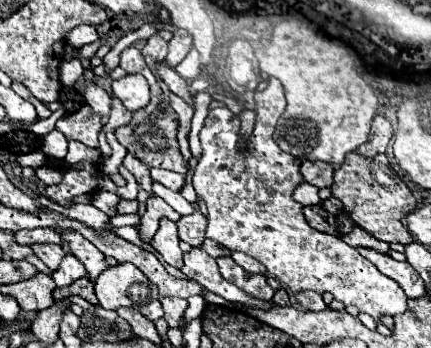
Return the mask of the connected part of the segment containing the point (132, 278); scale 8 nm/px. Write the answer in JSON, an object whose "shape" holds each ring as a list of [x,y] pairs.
{"shape":[[[122,263],[108,267],[98,275],[98,281],[94,281],[94,291],[104,309],[134,307],[150,321],[162,317],[158,289],[154,289],[134,265]]]}

